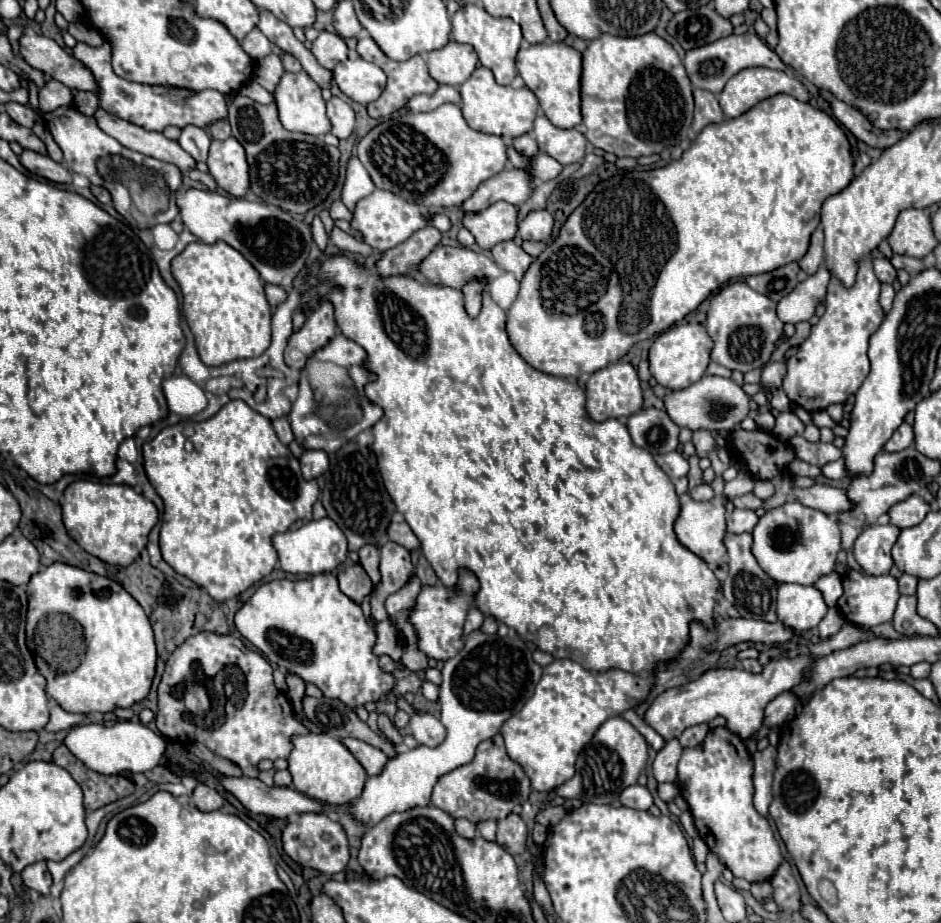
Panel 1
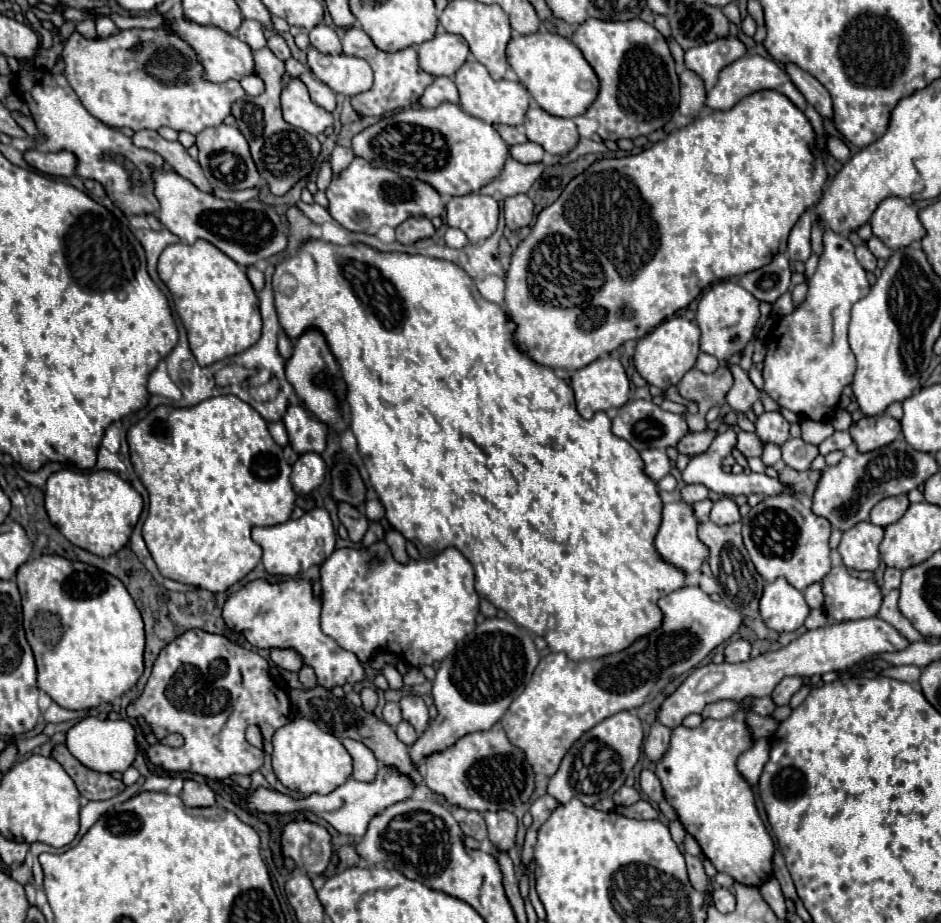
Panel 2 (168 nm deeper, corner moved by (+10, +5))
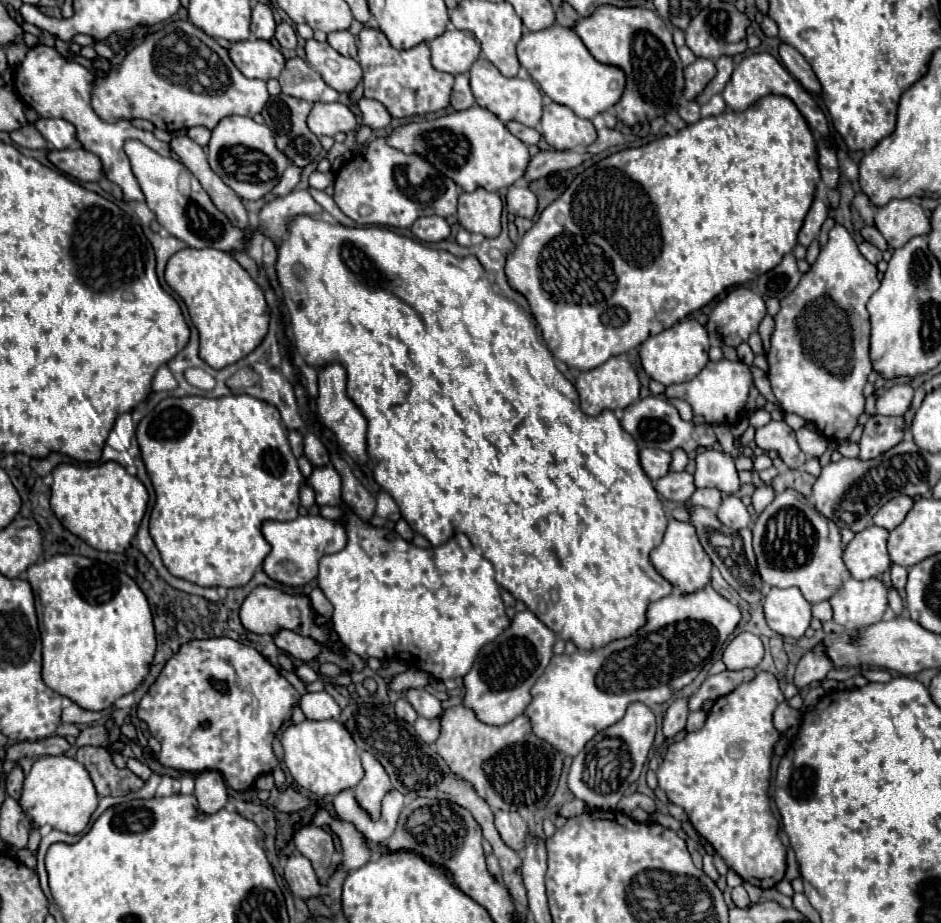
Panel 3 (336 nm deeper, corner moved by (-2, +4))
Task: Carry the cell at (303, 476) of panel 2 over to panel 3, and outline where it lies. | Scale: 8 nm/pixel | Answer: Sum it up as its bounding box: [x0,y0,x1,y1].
[308,466,510,680]

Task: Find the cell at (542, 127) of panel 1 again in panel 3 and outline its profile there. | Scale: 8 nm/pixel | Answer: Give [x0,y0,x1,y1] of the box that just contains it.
[542,104,596,150]

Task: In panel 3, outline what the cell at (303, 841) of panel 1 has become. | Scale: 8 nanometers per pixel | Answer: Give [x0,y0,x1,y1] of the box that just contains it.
[294,826,334,868]

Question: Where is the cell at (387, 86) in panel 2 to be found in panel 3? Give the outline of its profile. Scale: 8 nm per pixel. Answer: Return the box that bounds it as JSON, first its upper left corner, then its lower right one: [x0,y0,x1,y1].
[358,28,454,118]

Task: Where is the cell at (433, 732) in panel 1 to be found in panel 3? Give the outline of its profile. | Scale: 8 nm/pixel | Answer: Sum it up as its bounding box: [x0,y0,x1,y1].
[406,688,442,718]

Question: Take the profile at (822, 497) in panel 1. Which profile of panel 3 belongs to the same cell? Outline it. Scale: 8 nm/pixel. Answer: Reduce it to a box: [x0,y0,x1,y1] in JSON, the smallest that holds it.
[694,448,740,494]

